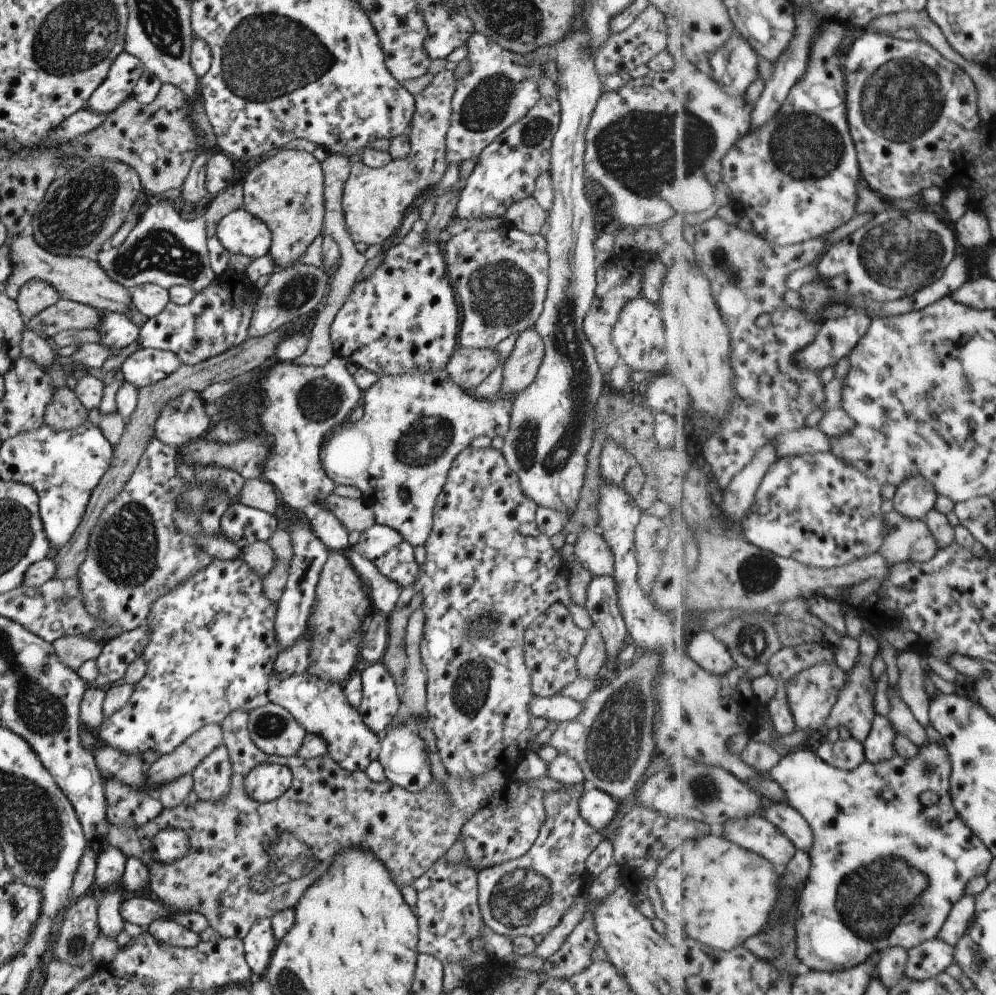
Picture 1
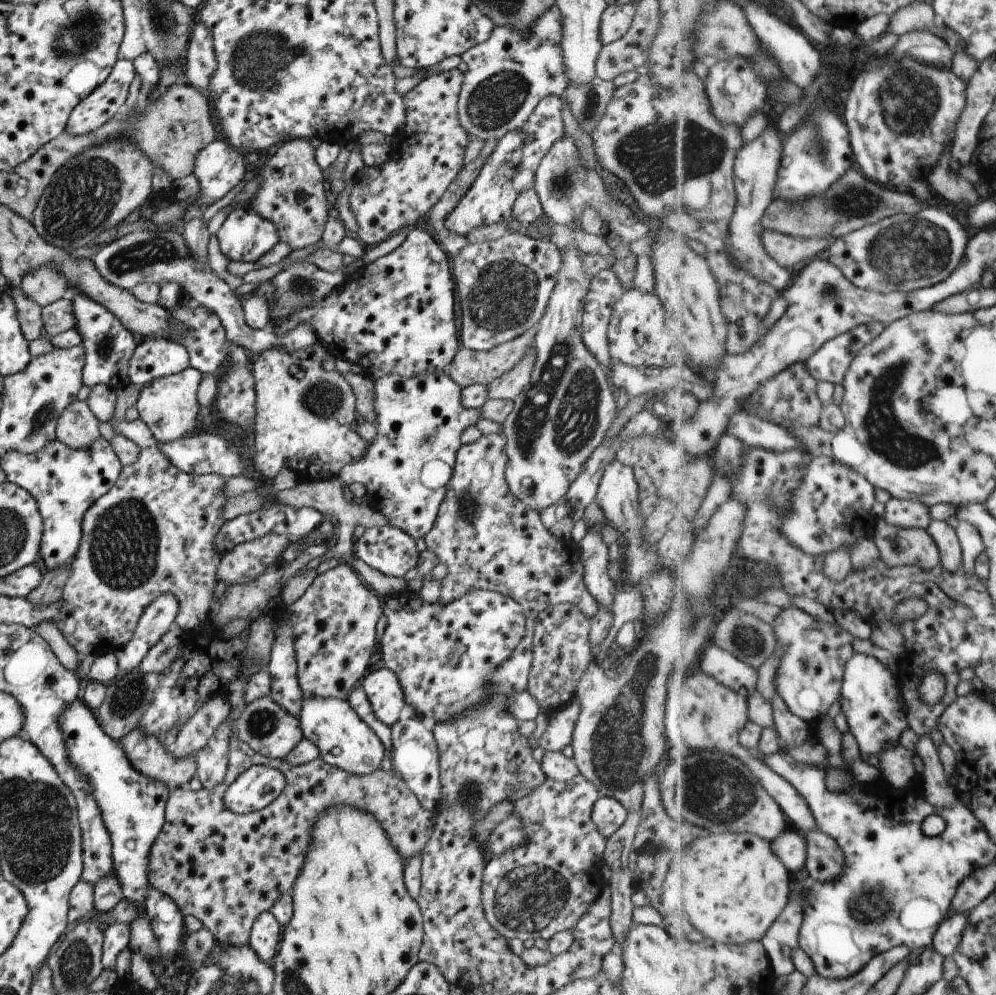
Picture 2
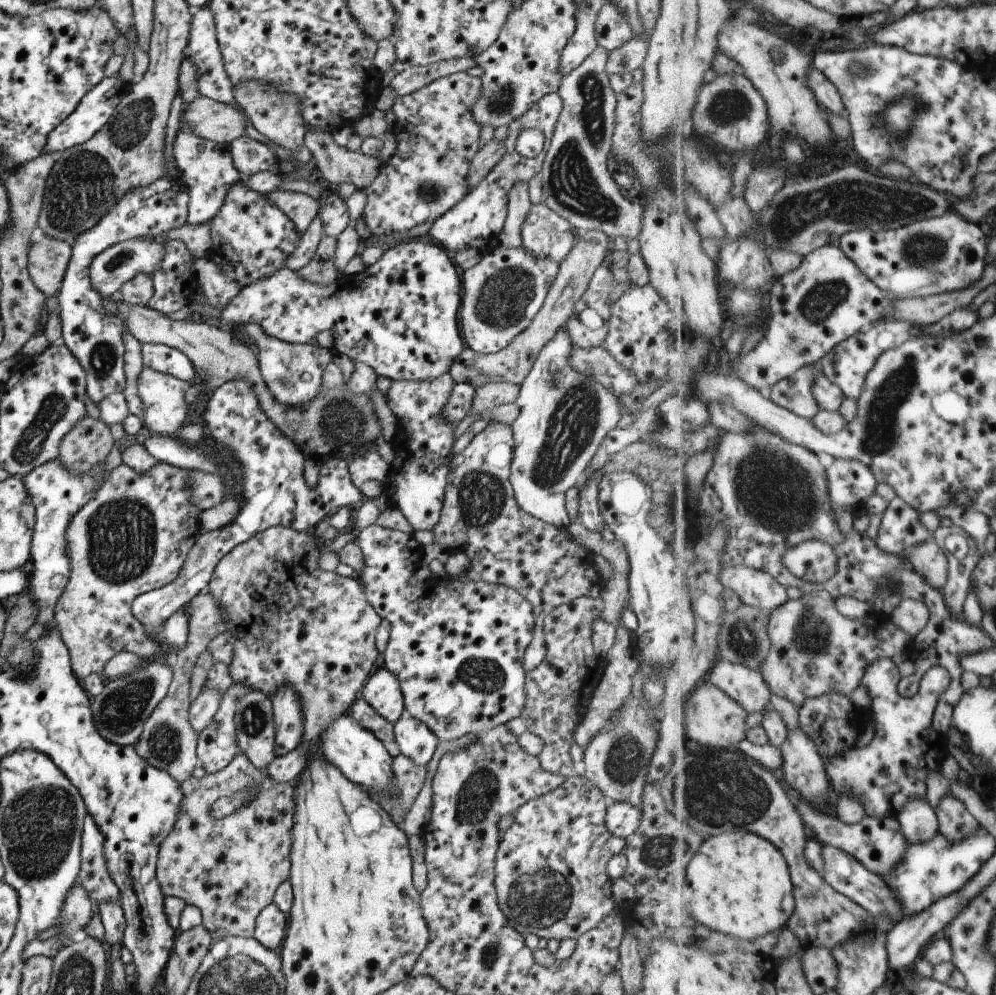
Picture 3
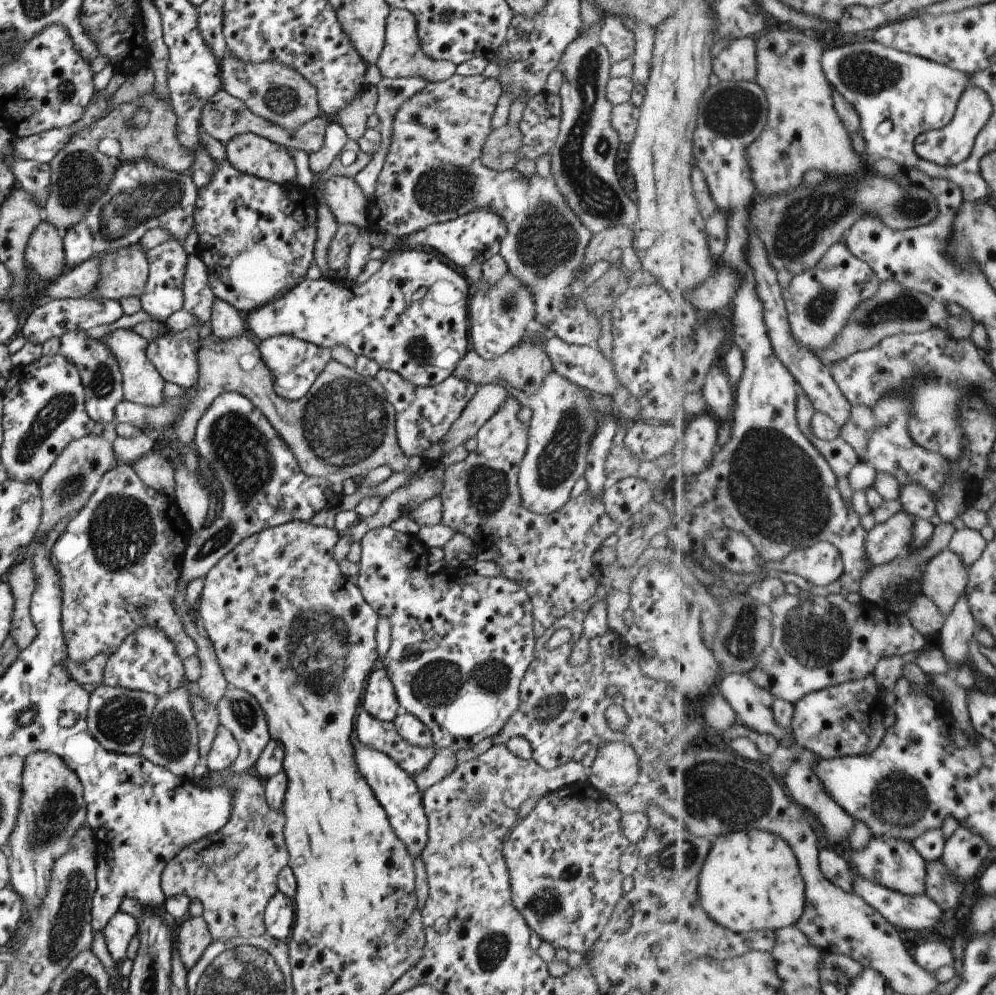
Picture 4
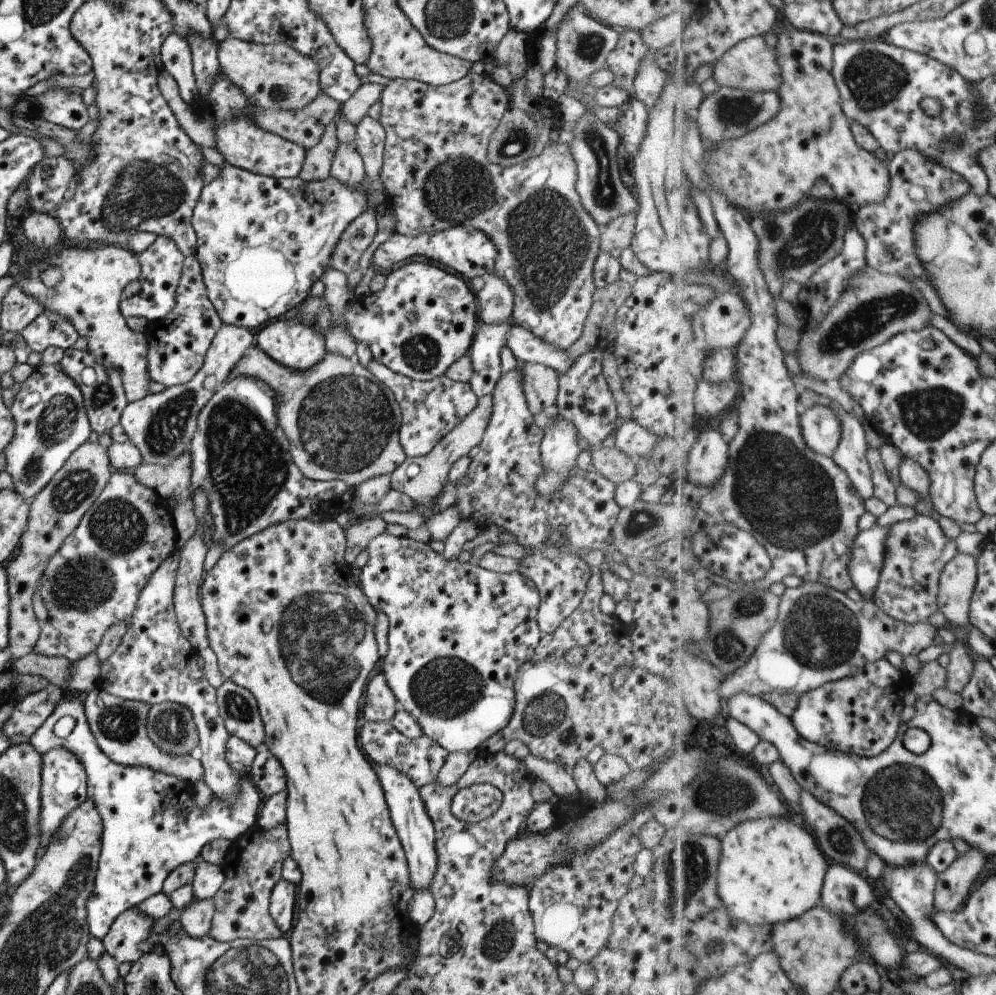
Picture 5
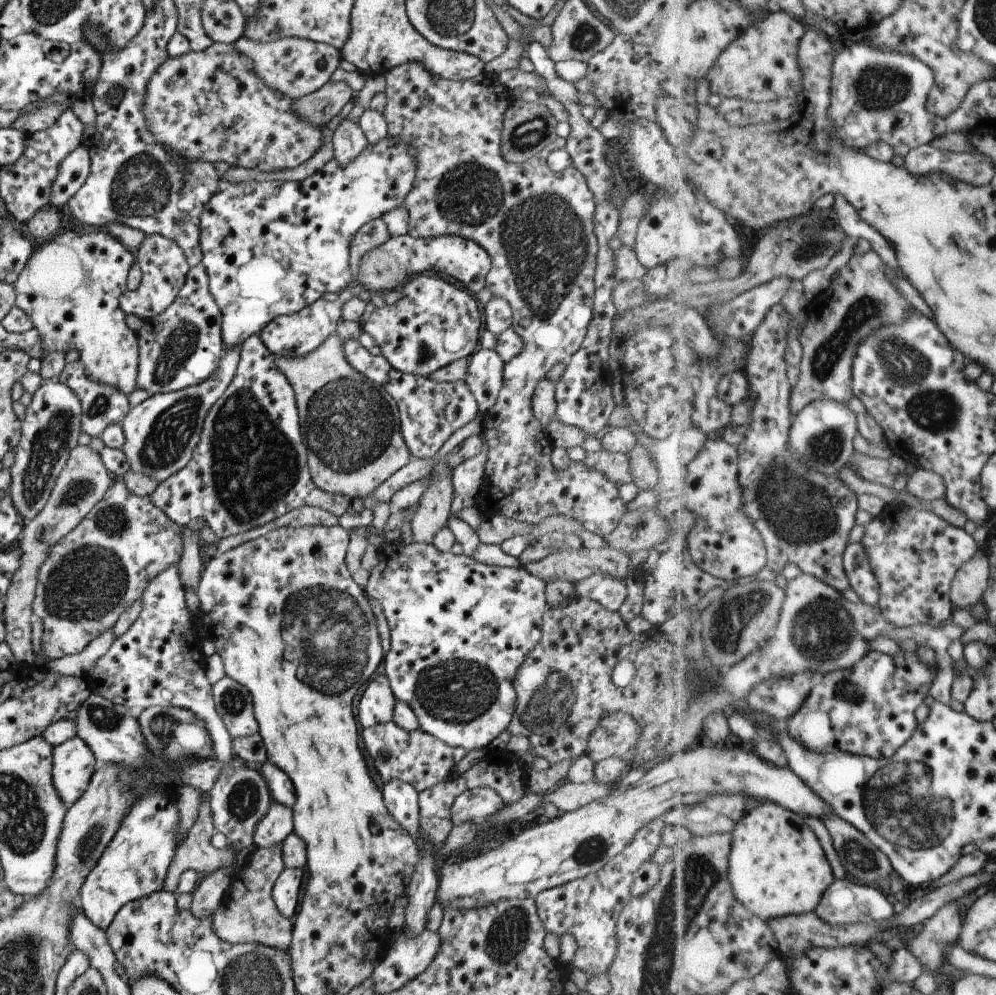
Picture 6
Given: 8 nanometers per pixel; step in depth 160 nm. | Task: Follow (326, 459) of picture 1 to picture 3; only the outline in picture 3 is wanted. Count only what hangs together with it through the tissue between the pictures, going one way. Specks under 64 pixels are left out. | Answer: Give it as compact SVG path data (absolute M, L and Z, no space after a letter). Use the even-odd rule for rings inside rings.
M448 372L435 380L413 381L389 379L385 400L397 420L397 432L391 440L393 459L389 465L389 508L397 508L413 531L432 530L439 520L447 472L453 446L452 431L456 423L443 420L441 410L453 390Z

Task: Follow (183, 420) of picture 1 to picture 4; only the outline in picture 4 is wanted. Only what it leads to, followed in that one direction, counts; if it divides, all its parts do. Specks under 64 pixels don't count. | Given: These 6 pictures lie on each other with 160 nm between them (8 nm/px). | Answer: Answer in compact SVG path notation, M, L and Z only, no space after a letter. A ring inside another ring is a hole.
M118 328L105 335L103 338L104 345L112 354L115 362L118 364L122 374L122 398L132 403L142 405L158 405L167 398L161 397L161 388L164 380L159 376L155 367L146 357L145 348L148 344L142 336L139 336L132 328Z

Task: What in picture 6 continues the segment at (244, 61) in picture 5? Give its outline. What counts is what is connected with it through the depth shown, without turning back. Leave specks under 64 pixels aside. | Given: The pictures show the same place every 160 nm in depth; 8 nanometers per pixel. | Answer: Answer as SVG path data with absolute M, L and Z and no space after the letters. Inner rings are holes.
M241 36L233 46L252 62L252 71L265 83L265 86L278 90L293 100L311 94L327 83L341 59L340 52L334 46L299 37L260 43Z

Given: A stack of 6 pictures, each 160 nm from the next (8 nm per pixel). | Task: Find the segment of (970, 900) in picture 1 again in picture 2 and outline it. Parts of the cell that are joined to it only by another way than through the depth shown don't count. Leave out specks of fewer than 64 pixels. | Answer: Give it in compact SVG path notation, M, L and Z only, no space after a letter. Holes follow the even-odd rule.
M958 914L945 919L935 933L932 946L945 958L953 956L964 935L968 921L968 914Z

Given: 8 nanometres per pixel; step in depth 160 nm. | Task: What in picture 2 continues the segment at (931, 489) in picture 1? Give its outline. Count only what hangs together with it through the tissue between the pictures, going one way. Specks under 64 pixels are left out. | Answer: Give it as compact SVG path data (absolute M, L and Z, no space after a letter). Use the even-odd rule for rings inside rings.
M893 497L886 504L884 521L902 529L927 530L932 518L930 508L919 501L909 501Z

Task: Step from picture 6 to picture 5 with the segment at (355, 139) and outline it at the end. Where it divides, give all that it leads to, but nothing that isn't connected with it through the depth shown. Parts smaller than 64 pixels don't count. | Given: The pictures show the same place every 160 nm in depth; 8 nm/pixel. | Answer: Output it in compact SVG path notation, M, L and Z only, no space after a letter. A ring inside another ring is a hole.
M354 141L349 143L338 142L330 164L329 175L335 177L340 183L349 185L352 189L361 189L364 166L356 151Z

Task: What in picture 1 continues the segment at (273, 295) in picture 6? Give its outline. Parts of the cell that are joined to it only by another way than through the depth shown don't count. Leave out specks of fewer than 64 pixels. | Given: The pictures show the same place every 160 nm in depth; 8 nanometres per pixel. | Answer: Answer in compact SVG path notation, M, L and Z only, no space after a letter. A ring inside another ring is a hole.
M237 209L226 214L216 226L216 237L231 254L245 254L256 259L270 249L270 230L258 218Z

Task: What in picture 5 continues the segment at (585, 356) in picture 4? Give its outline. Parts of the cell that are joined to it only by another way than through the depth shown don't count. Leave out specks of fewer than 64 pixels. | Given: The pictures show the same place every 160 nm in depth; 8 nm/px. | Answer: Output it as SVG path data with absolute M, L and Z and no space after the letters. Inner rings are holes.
M511 324L505 333L505 346L519 363L541 363L563 374L573 361L564 351L535 338L531 331Z

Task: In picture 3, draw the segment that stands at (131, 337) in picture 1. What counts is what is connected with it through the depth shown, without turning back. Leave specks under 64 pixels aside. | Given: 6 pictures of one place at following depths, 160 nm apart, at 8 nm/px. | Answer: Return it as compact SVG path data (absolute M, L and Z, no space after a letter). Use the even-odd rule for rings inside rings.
M159 177L149 186L133 188L123 194L123 198L119 198L115 206L111 206L111 210L95 226L81 232L71 245L69 264L55 295L61 318L61 339L65 348L83 368L85 395L95 405L107 394L121 393L125 387L123 323L115 314L111 316L103 310L104 298L91 288L93 284L89 282L89 264L99 252L110 245L131 238L161 240L169 230L183 227L187 222L187 214L187 186L179 177Z

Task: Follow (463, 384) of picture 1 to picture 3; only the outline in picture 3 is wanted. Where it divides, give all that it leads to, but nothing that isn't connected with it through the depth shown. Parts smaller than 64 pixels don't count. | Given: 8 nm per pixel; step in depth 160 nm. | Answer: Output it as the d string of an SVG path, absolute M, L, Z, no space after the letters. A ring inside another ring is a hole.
M592 229L581 232L577 238L577 244L567 252L565 258L558 264L556 276L553 278L547 295L529 325L519 332L509 344L495 353L480 354L468 347L463 348L448 371L453 383L468 383L473 386L473 389L491 382L521 385L529 368L535 362L539 350L572 316L574 306L582 299L584 291L589 287L591 276L605 258L605 251L610 247L611 241L611 238L603 234L601 230Z

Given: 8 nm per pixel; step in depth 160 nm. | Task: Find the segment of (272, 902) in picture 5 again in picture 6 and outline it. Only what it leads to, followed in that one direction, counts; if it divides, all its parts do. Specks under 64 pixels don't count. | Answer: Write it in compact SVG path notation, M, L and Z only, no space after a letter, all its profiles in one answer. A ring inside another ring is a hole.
M284 868L273 885L273 902L285 918L292 919L297 911L304 878L303 869Z

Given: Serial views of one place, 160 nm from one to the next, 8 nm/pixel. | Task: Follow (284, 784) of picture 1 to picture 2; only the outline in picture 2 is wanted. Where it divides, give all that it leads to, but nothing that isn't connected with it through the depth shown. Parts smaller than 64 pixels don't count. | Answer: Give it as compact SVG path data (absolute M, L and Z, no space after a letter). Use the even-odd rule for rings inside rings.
M250 765L225 789L222 803L235 814L250 813L270 803L283 788L283 775L263 765Z

